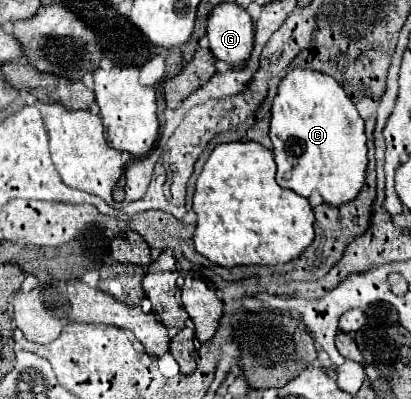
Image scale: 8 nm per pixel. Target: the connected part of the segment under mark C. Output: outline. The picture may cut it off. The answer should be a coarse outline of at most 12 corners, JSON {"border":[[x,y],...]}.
{"border":[[308,67],[272,103],[278,185],[342,205],[364,185],[364,121]]}

